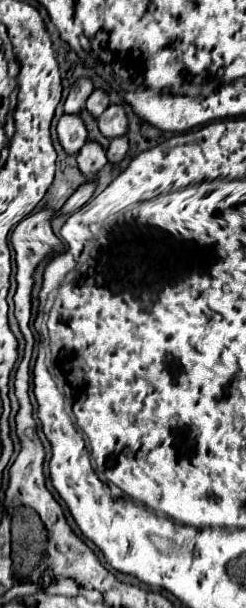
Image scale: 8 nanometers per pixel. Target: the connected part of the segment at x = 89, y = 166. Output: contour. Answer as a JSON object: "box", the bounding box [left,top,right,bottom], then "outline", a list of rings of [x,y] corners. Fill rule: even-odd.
{"box":[78,142,106,180],"outline":[[[86,142],[86,146],[82,148],[82,152],[78,154],[78,168],[82,172],[82,176],[88,180],[90,176],[98,174],[102,170],[102,166],[106,164],[106,152],[100,144],[96,142]]]}

